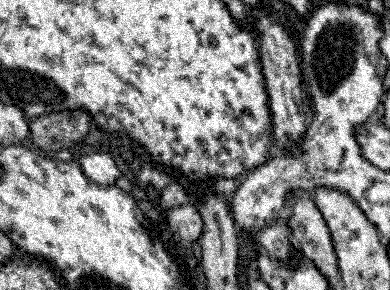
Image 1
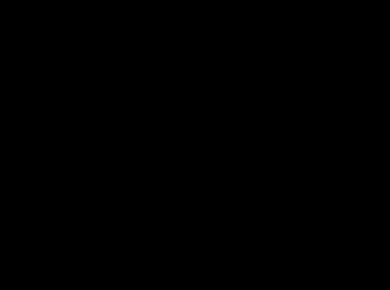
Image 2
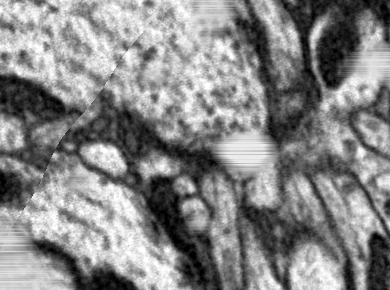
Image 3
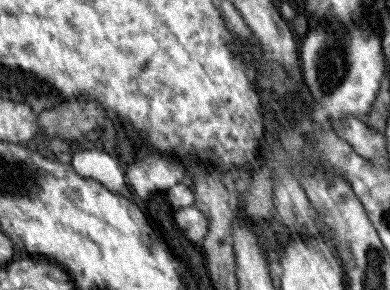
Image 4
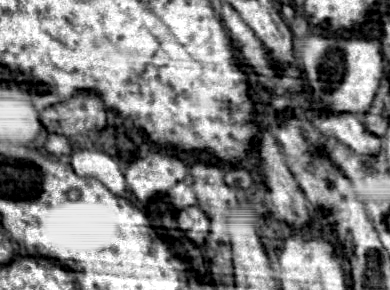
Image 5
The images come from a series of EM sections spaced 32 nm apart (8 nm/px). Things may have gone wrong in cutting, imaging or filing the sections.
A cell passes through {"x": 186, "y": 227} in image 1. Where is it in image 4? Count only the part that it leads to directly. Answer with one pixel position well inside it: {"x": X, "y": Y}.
{"x": 190, "y": 222}

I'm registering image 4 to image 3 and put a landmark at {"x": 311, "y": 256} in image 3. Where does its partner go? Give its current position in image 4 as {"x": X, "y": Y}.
{"x": 306, "y": 267}

